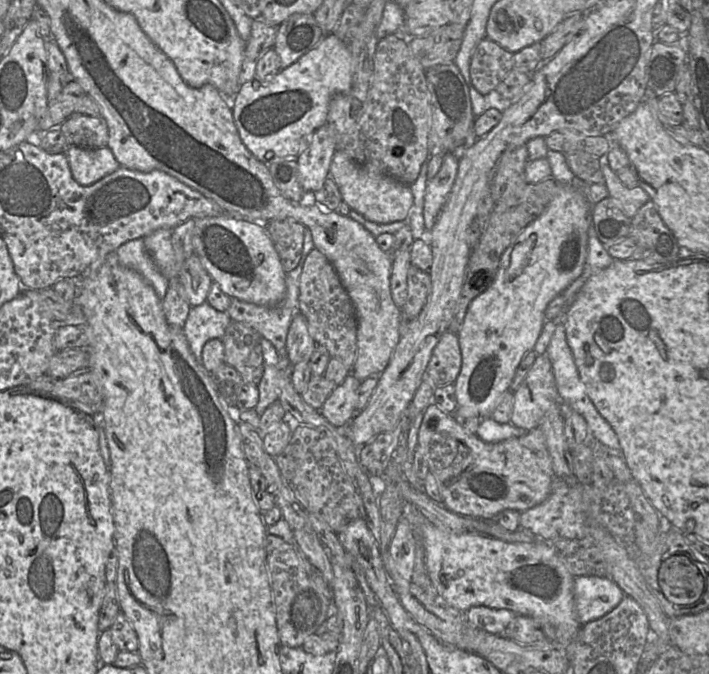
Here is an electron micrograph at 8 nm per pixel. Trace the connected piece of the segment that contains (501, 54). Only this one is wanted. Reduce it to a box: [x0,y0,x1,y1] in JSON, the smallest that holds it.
[470,37,514,95]

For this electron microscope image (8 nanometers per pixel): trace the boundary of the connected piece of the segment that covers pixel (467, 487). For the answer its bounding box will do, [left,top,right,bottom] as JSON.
[416,405,555,520]

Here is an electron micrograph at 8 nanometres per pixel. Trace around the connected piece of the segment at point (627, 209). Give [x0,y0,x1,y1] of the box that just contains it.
[599,157,649,219]

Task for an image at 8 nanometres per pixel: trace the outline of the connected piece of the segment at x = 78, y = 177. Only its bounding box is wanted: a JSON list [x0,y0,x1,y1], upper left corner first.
[65,145,121,186]

